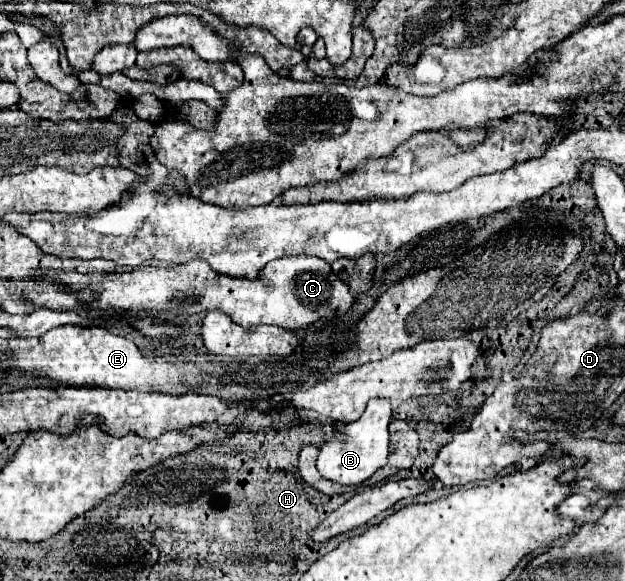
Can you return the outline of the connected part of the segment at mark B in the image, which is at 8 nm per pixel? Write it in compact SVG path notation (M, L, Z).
M376 398L370 400L364 414L350 422L350 424L334 424L344 434L344 440L328 438L326 444L320 448L318 456L318 472L338 484L360 484L368 480L378 468L382 468L388 462L388 424L392 416L390 400Z

